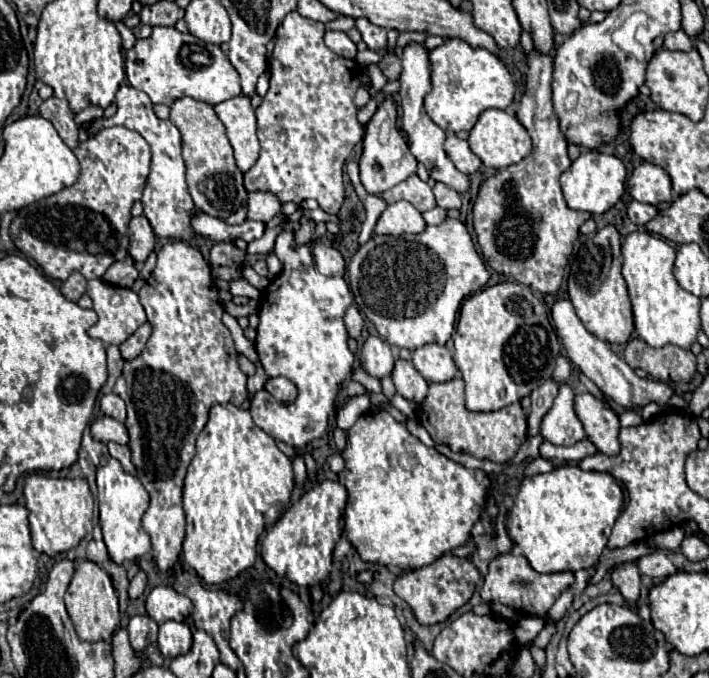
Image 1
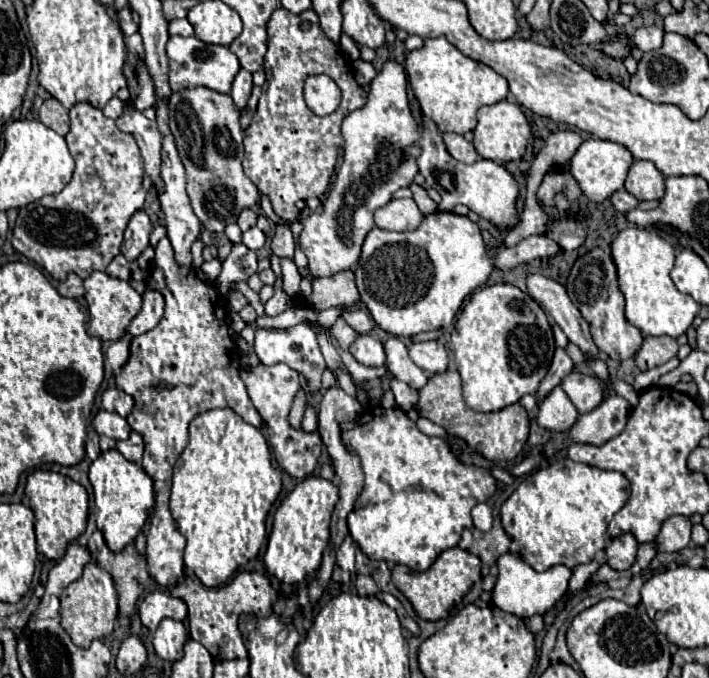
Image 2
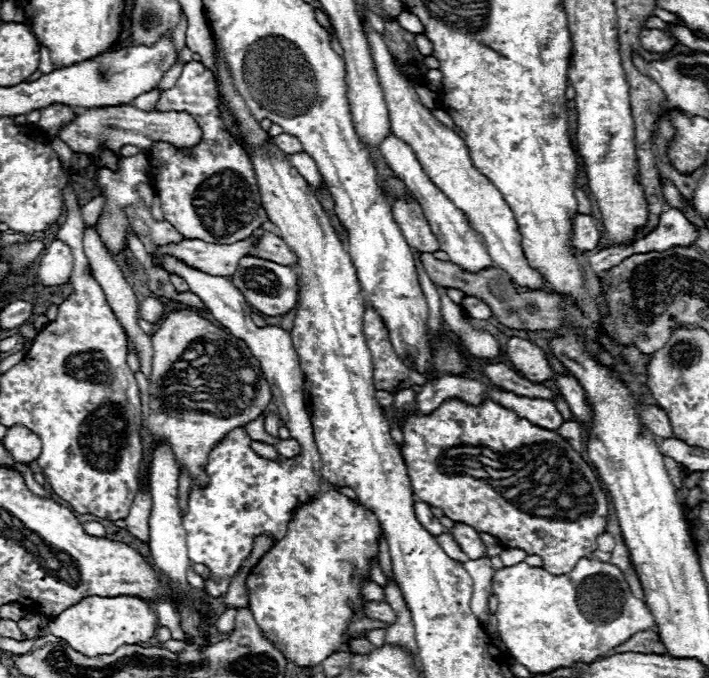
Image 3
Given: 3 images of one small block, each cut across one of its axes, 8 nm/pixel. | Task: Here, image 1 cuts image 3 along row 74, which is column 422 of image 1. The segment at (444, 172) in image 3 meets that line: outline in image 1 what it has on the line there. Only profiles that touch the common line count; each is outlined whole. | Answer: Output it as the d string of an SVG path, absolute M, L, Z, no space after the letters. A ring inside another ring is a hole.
M396 360L394 372L392 372L392 382L396 386L396 392L406 400L420 404L428 394L428 382L406 360Z

